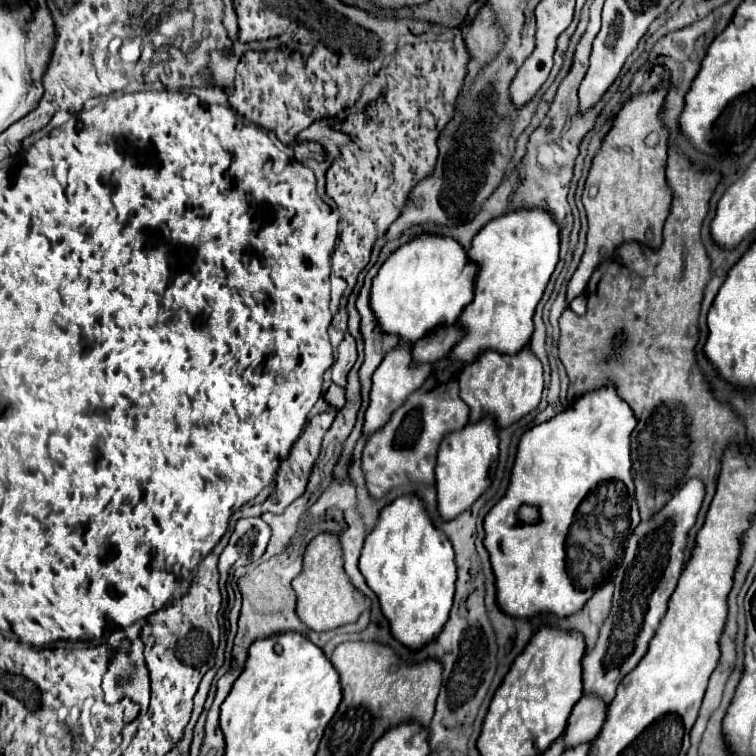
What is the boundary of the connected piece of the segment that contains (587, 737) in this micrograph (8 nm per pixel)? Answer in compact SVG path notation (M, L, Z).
M582 697L568 717L568 725L562 735L564 749L572 749L582 743L592 743L604 723L604 717L606 705L598 705L594 697Z

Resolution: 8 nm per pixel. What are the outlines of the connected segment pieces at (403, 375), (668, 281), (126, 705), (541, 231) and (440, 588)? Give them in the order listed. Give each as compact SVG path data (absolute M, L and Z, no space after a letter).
M402 343L402 349L394 349L394 353L386 355L386 361L374 371L372 375L372 391L370 391L370 405L364 413L364 425L362 425L362 435L370 437L378 429L382 429L388 421L388 417L404 405L406 397L418 389L418 385L424 385L424 381L430 377L432 367L430 365L420 365L420 367L410 367L410 345Z
M676 149L668 151L666 163L666 181L672 189L672 209L664 225L664 243L660 249L652 251L638 243L624 243L612 257L606 259L590 277L586 287L588 311L576 315L572 309L566 309L560 317L560 341L558 357L566 367L570 387L568 403L574 403L578 397L590 391L598 391L606 385L614 385L618 395L630 405L636 415L636 429L630 437L632 449L632 479L636 485L636 503L640 507L642 521L650 521L676 493L684 487L684 479L696 477L704 483L706 495L702 501L702 511L698 521L690 531L690 541L684 551L684 563L692 557L696 545L696 533L702 529L708 507L714 499L718 475L722 469L724 451L730 445L746 445L746 429L742 419L730 409L730 405L720 405L712 391L708 389L702 377L702 395L700 395L700 369L694 359L694 347L698 341L698 315L704 285L710 279L710 259L700 239L700 227L708 213L708 201L720 181L720 173L702 173L690 167L688 157L680 155Z
M125 697L125 698L123 698L120 702L118 702L117 704L115 704L115 705L110 705L110 707L120 707L120 709L118 709L118 711L116 711L116 713L118 713L118 715L120 715L120 717L124 717L124 719L122 719L122 729L120 729L120 743L118 743L118 747L119 747L119 745L121 744L121 742L122 742L122 730L123 730L123 728L124 728L124 726L125 726L125 724L128 724L128 723L130 723L130 722L132 722L133 720L135 720L136 718L137 718L137 716L139 715L139 712L140 712L140 707L137 705L137 704L135 704L134 702L132 702L129 698L127 698L127 697Z
M534 209L530 213L506 213L506 217L496 217L490 221L490 225L482 227L478 235L472 241L472 247L468 251L468 259L478 265L476 273L476 283L474 283L474 299L472 303L466 305L466 309L460 315L460 325L462 325L462 339L458 345L452 347L448 353L448 361L458 363L460 367L470 365L474 357L478 357L484 351L498 351L498 353L508 353L514 355L520 349L524 349L530 343L530 337L534 333L534 309L544 293L544 287L558 263L558 227L546 213L540 209Z
M400 497L382 509L376 527L372 529L372 533L366 535L360 555L360 571L366 579L366 585L376 593L382 613L390 623L390 633L400 645L410 651L418 651L428 641L434 641L440 635L454 603L454 551L448 537L432 525L424 511L424 505L416 497Z

